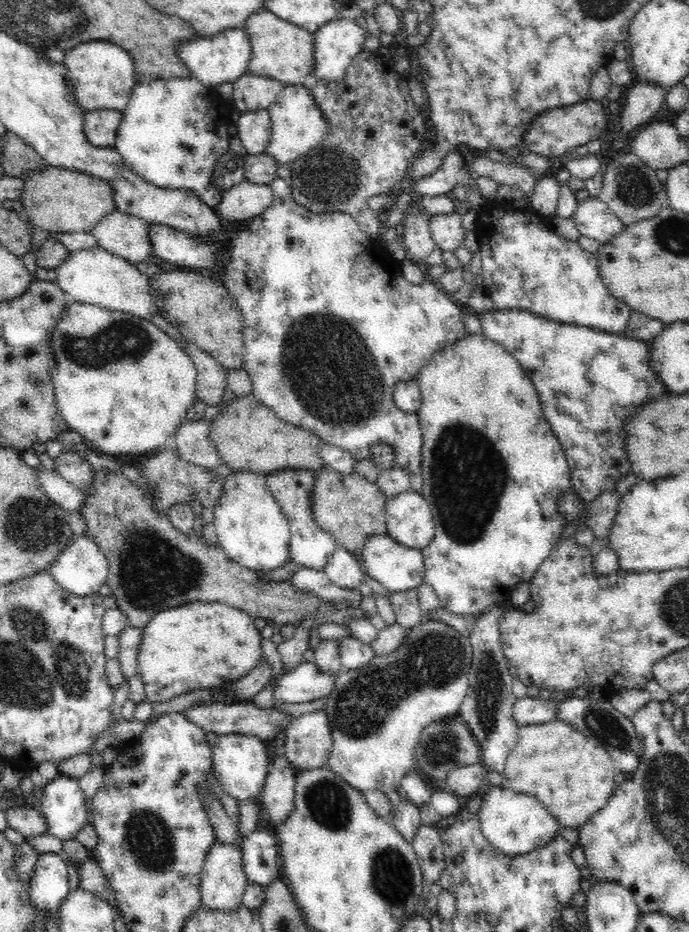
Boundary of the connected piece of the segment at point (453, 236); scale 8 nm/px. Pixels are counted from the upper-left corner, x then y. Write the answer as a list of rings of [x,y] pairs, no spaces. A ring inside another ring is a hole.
[[[454,209],[448,214],[435,214],[430,217],[429,229],[437,250],[455,252],[464,242],[465,232],[461,218],[464,211]]]

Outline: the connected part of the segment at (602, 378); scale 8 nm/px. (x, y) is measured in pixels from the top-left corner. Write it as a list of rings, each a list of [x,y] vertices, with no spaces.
[[[520,309],[493,310],[477,315],[481,334],[501,344],[524,369],[538,391],[543,415],[562,443],[564,454],[571,464],[575,492],[589,504],[604,490],[614,490],[622,474],[632,474],[631,460],[626,453],[626,424],[635,416],[635,410],[648,401],[671,394],[662,383],[652,363],[652,346],[646,340],[626,338],[611,331],[594,330],[585,326],[567,325],[549,321]]]

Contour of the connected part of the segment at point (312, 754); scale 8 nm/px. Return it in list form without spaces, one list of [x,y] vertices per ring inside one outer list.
[[[325,709],[294,718],[285,731],[286,757],[296,772],[326,764],[333,737]]]

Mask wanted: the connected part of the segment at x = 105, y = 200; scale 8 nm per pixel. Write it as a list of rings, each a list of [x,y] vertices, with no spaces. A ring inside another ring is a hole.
[[[48,165],[43,169],[26,171],[23,181],[24,188],[19,198],[24,206],[23,214],[31,221],[31,224],[36,224],[49,232],[90,233],[106,214],[116,209],[114,187],[105,180],[86,173]]]

